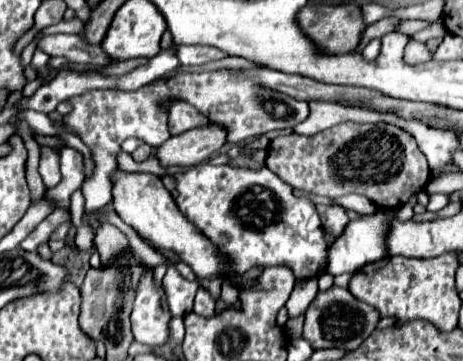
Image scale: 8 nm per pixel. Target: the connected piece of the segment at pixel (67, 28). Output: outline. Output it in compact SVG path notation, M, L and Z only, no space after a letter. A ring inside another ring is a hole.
M74 17L72 21L60 21L56 25L43 28L40 32L43 35L51 35L58 33L78 33L78 31L82 31L82 21Z

